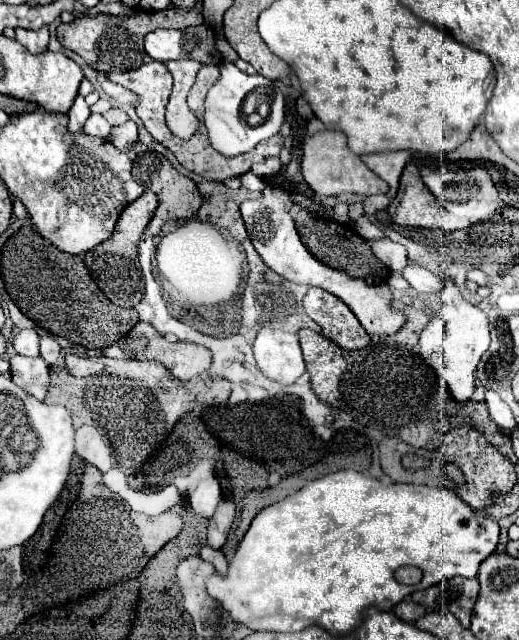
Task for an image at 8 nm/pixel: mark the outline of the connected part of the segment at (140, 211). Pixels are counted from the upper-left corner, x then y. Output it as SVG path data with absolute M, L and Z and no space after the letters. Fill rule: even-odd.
M145 191L139 199L135 199L135 203L131 203L131 207L123 209L123 215L119 217L119 223L115 225L111 239L107 239L107 243L101 243L93 251L85 253L83 261L85 261L87 269L91 271L89 275L95 279L97 287L105 293L105 297L119 307L135 307L143 297L145 281L143 281L141 265L137 259L137 245L139 245L139 237L143 235L147 223L151 221L155 209L157 209L155 193Z

